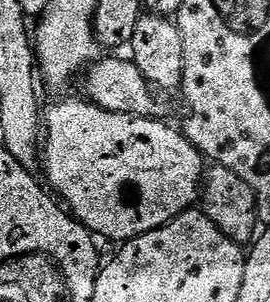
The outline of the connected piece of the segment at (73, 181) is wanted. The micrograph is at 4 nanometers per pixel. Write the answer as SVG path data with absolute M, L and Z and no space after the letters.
M83 98L64 99L61 103L56 103L52 108L45 110L42 115L42 167L44 163L43 178L48 178L47 186L62 200L63 206L67 208L73 219L83 227L88 228L93 236L104 239L120 239L127 241L137 239L139 235L150 233L162 225L166 225L174 217L178 217L184 211L189 210L197 202L202 190L202 180L206 170L206 160L193 143L184 136L183 130L171 127L168 123L163 123L160 117L145 117L142 115L123 115L122 113L110 113L98 105L89 103Z

